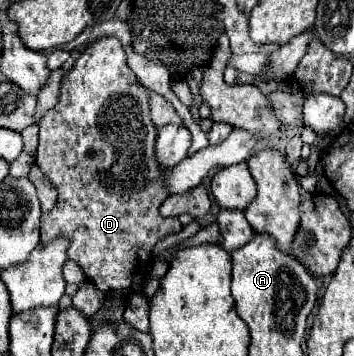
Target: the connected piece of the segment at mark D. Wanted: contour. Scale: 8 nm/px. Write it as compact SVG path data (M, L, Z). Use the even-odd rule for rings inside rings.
M101 38L95 40L93 44L89 44L81 56L77 58L77 62L73 64L73 68L63 76L61 80L61 90L59 90L59 100L57 104L41 118L39 122L39 148L37 148L37 166L41 168L41 172L51 180L51 184L57 188L59 196L57 196L57 204L51 212L41 216L41 244L49 244L55 238L65 238L69 240L69 248L67 248L67 256L71 260L75 260L85 278L93 282L93 286L97 286L101 292L111 292L111 290L123 290L125 296L129 294L137 294L143 290L143 282L147 276L147 270L151 266L151 258L153 258L153 246L167 234L171 232L179 232L183 226L177 218L163 218L159 214L159 206L165 200L165 196L161 196L161 192L157 192L157 176L161 176L161 172L165 172L163 168L157 168L155 162L155 138L157 138L157 130L153 128L153 122L149 118L149 100L147 100L147 90L137 82L137 78L133 76L131 68L125 62L125 52L121 48L121 42L117 38ZM115 160L119 162L119 176L113 172L113 164Z

